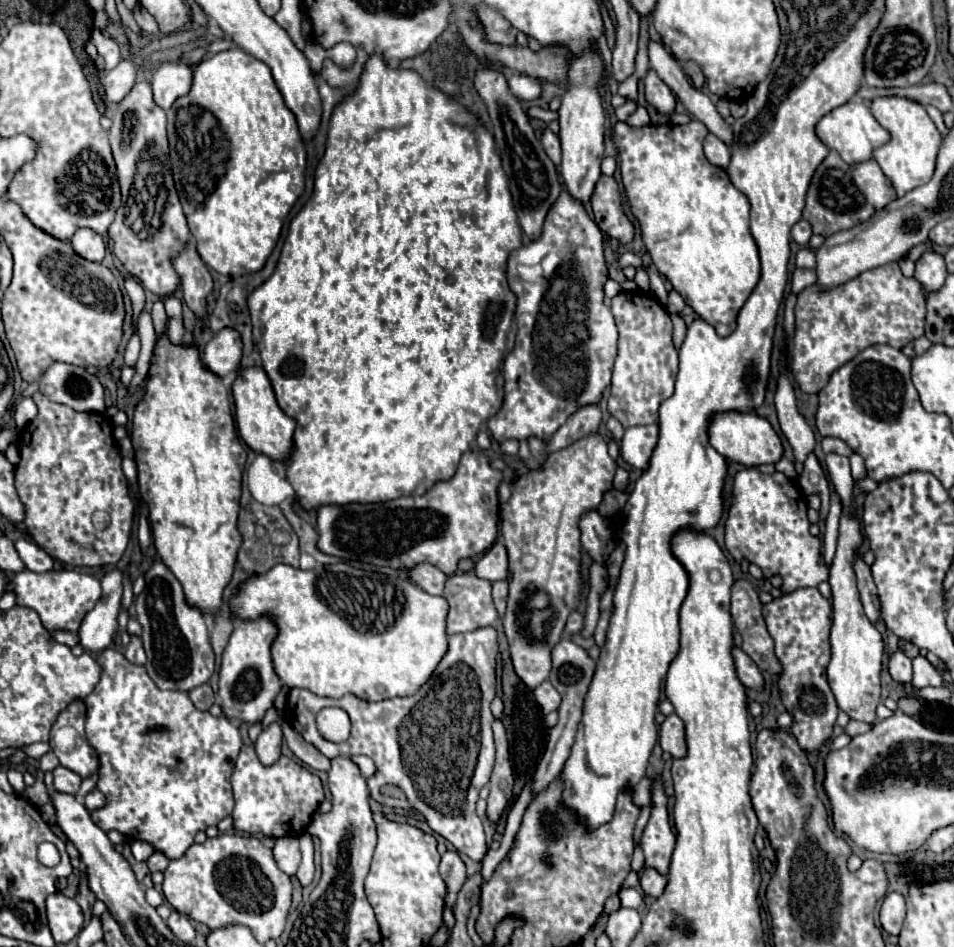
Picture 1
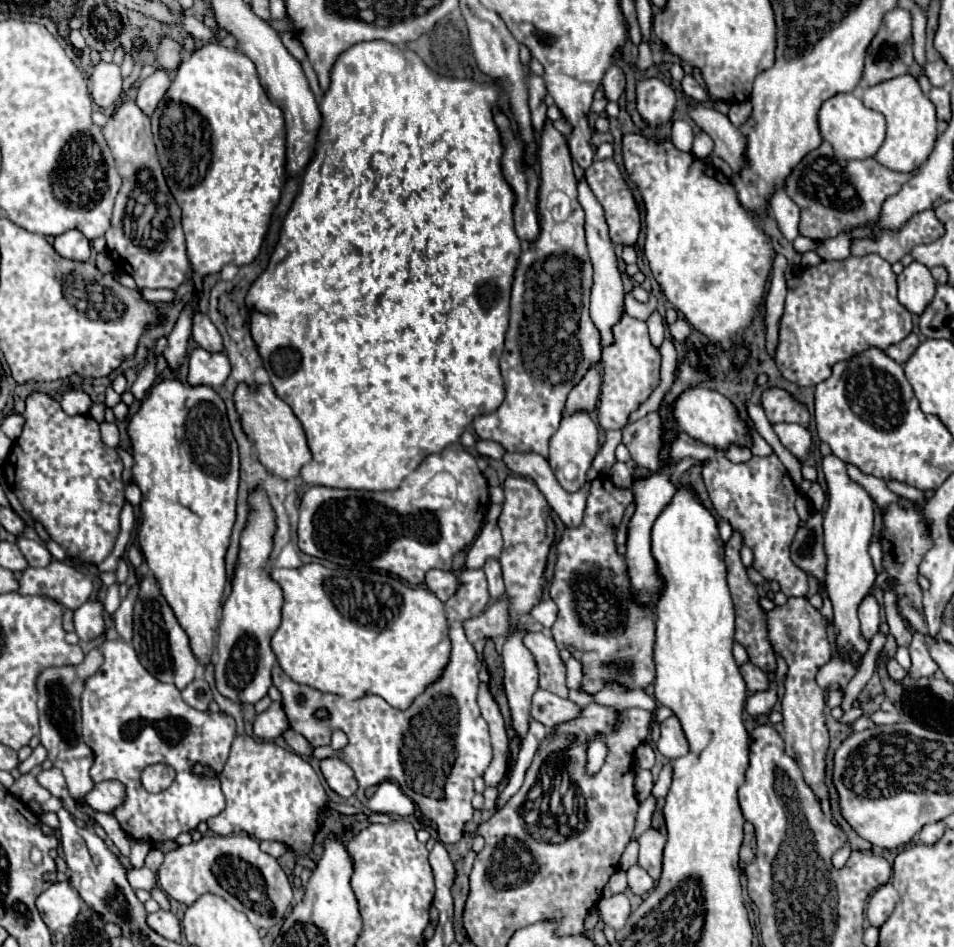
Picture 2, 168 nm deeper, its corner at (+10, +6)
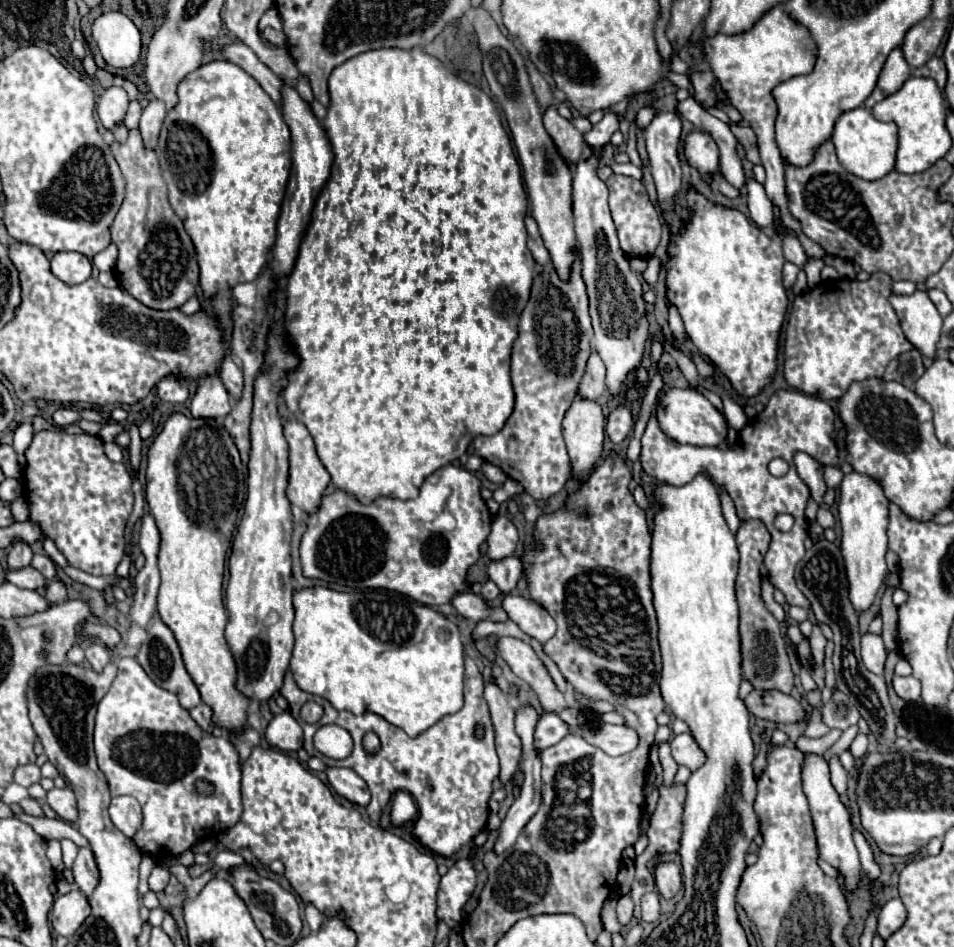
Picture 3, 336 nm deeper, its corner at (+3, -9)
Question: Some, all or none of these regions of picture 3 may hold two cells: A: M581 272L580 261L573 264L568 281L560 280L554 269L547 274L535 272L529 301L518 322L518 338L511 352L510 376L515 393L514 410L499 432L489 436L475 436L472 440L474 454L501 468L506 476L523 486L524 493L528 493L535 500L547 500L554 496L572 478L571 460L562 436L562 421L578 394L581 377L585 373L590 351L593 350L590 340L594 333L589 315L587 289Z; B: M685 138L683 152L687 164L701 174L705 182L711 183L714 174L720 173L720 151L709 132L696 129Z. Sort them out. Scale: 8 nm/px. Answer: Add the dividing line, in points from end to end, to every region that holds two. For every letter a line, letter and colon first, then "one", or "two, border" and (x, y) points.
A: one
B: one

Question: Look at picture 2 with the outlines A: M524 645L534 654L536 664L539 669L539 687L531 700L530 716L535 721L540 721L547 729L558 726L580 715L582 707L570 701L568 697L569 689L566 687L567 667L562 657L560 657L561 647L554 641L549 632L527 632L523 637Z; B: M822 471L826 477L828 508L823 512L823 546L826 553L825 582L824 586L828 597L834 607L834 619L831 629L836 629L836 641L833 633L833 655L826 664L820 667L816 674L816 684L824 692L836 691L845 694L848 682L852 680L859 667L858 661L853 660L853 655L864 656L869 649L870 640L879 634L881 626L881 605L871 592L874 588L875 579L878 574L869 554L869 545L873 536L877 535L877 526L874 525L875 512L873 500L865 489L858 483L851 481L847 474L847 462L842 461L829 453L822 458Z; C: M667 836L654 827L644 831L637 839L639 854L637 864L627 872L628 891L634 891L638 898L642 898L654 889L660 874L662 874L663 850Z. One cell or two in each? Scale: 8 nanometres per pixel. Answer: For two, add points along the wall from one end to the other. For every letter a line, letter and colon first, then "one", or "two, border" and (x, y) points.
A: two, border (539, 686), (560, 697), (566, 698)
B: two, border (870, 592), (860, 601), (856, 611), (859, 629), (869, 640)
C: two, border (637, 864), (647, 873), (655, 882)

